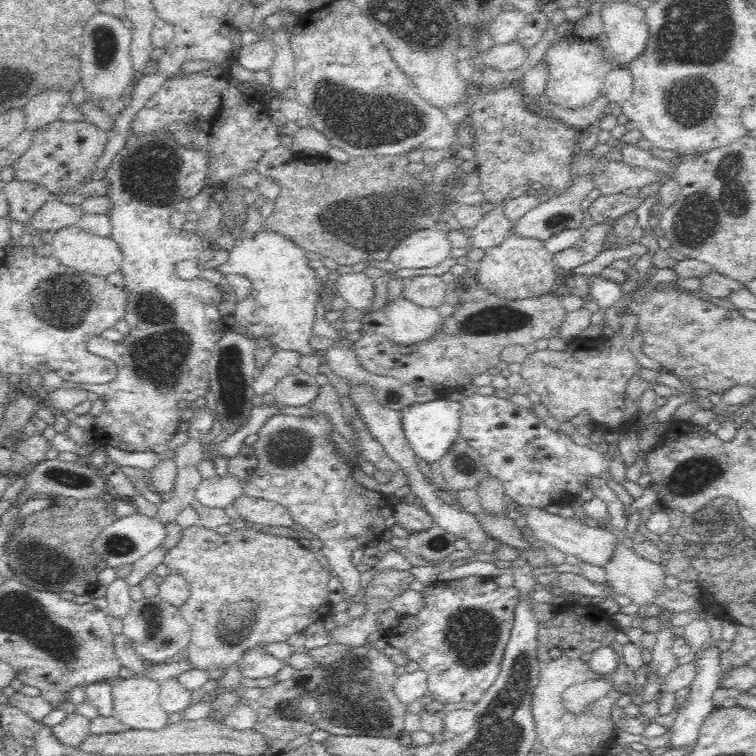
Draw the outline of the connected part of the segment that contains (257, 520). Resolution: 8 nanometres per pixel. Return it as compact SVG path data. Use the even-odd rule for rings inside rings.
M242 493L232 504L240 518L250 524L274 526L274 528L290 528L295 522L290 513L277 502L263 498L252 498Z

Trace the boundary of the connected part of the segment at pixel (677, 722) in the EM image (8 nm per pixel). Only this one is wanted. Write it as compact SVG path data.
M713 644L704 648L702 651L696 651L695 655L695 677L689 686L689 698L684 702L684 705L678 710L676 719L670 725L670 740L666 746L668 748L688 746L689 744L695 744L698 740L698 734L702 722L713 712L715 709L712 697L716 689L719 688L720 670L720 654L722 650Z

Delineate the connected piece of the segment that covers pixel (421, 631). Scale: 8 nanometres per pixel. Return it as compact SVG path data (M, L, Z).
M466 576L466 578L460 578L460 580L452 580L451 582L438 583L433 585L427 584L424 590L421 592L424 597L424 607L414 614L414 616L401 616L398 617L397 624L389 632L389 644L396 649L406 653L410 662L416 662L420 669L427 674L427 696L430 696L433 701L445 704L456 703L478 703L480 698L484 696L484 692L493 685L508 642L510 642L510 636L512 635L512 628L514 627L515 611L517 608L516 602L518 602L518 593L514 588L504 588L504 586L498 586L493 578L479 578L478 576Z

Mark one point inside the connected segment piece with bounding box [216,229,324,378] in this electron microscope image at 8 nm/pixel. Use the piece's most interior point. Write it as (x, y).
(281, 307)

